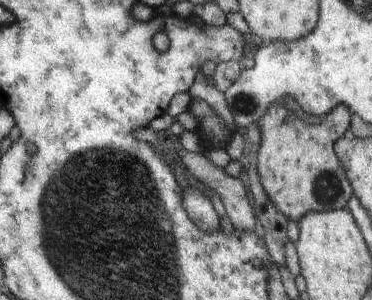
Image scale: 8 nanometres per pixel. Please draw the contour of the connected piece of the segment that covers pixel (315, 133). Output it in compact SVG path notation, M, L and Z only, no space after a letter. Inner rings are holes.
M272 102L270 108L260 116L256 124L260 132L260 144L256 153L256 171L262 188L266 190L266 196L270 202L274 202L274 208L286 219L297 222L306 212L327 212L345 209L347 201L352 195L348 178L333 152L334 142L341 138L349 129L351 111L348 106L338 104L334 106L320 124L306 124L297 116L287 118L287 110L283 102Z

